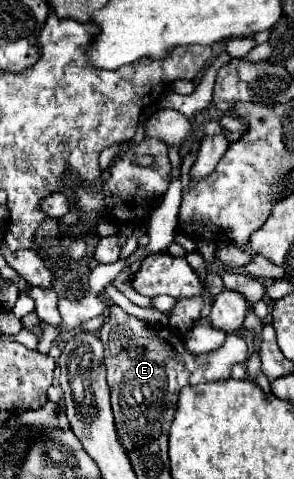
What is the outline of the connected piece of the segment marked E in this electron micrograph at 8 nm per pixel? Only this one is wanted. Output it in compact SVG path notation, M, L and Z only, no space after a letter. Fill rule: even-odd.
M118 305L108 307L108 319L100 327L100 341L104 343L104 365L108 373L108 387L112 395L112 409L116 419L116 429L120 433L120 443L124 449L132 449L134 445L144 445L144 441L152 441L152 437L160 437L160 433L166 433L170 429L170 423L174 419L178 393L184 385L198 385L198 383L212 383L212 381L228 381L232 375L232 367L238 363L244 363L248 359L248 343L240 335L226 336L222 347L204 355L194 355L186 349L186 343L178 331L166 333L166 329L158 329L156 325L150 325L148 321L142 321L138 317L128 315Z

